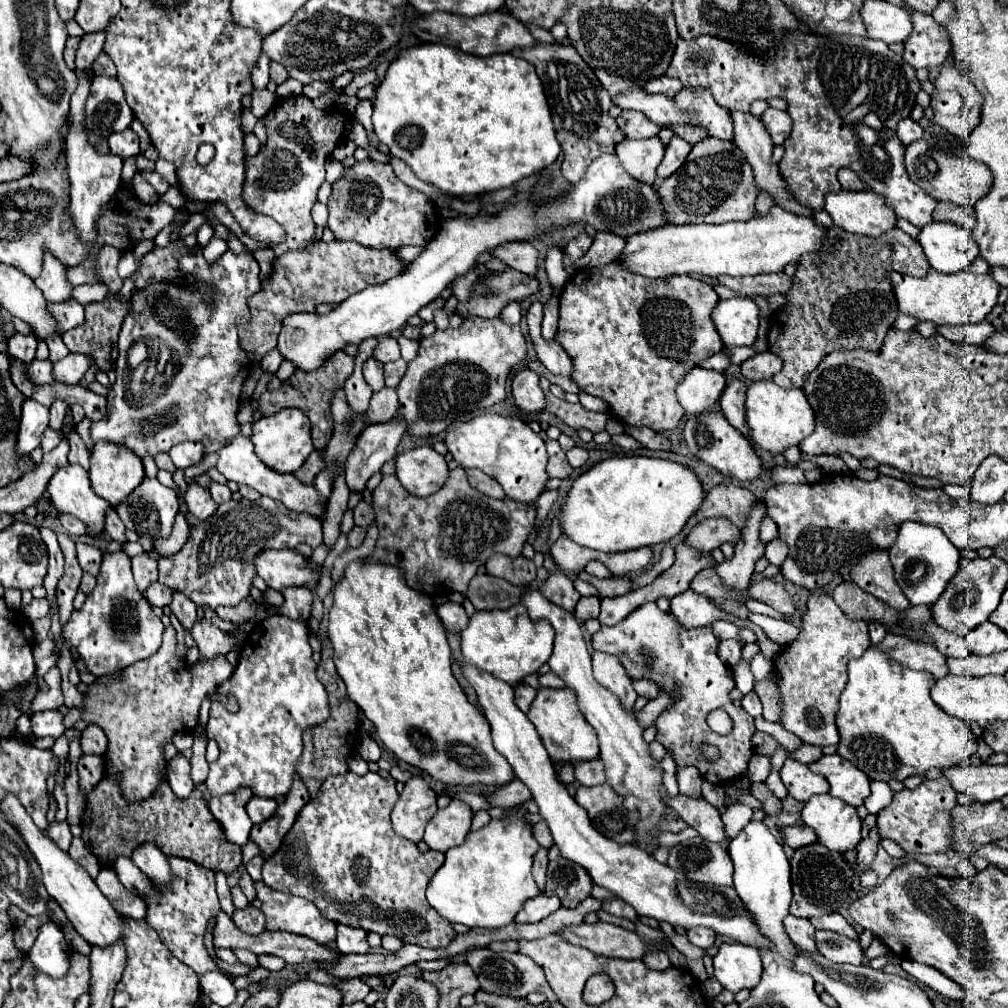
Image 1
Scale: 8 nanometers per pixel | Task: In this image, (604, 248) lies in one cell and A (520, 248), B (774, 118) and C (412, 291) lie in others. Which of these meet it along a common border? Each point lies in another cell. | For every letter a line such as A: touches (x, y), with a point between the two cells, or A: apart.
A: apart
B: apart
C: touches (612, 232)

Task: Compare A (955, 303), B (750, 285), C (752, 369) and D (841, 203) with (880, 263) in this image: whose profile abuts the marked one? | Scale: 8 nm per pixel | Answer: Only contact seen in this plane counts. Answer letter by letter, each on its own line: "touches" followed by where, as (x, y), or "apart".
A: touches (907, 274)
B: touches (790, 286)
C: touches (779, 358)
D: touches (860, 234)

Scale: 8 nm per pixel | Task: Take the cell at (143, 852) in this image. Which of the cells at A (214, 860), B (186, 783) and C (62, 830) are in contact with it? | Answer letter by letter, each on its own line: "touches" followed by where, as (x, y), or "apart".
A: touches (152, 843)
B: apart
C: apart

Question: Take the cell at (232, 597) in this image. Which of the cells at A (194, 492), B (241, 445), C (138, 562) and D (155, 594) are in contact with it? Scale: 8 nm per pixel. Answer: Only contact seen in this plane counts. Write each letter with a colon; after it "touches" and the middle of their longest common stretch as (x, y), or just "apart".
A: touches (199, 518)
B: touches (291, 509)
C: touches (156, 563)
D: touches (165, 585)

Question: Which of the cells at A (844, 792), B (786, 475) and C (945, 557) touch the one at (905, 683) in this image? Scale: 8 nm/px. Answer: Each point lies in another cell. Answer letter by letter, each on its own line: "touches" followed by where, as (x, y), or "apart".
A: touches (854, 765)
B: apart
C: apart

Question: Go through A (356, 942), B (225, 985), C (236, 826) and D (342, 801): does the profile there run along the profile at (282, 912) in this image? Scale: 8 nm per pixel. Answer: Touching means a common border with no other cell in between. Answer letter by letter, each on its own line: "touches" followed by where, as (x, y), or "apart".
A: touches (336, 932)
B: apart
C: apart
D: touches (303, 898)

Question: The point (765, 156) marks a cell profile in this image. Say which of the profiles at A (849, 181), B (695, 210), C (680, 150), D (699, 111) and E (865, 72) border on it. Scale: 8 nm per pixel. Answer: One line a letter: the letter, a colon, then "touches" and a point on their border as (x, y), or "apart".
A: apart
B: touches (748, 165)
C: apart
D: touches (732, 126)
E: touches (790, 190)

